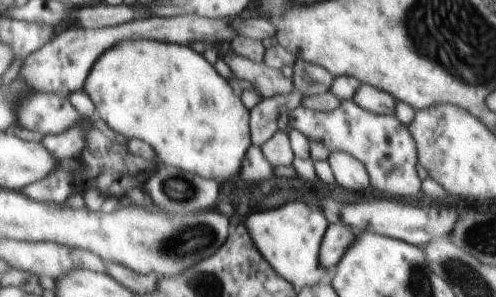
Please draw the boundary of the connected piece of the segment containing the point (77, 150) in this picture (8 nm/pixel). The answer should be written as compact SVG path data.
M83 116L83 120L75 128L71 128L69 132L44 135L41 144L53 154L53 158L57 158L57 162L63 162L67 158L77 159L87 146L87 132L89 132L87 128L93 122L93 116Z

